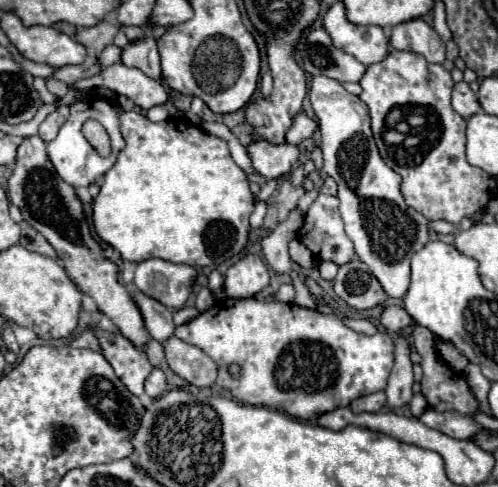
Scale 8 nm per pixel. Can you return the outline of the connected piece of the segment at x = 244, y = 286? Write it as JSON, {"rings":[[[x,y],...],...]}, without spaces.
{"rings":[[[248,254],[232,264],[224,276],[226,296],[230,298],[252,298],[264,290],[270,282],[264,260],[256,254]]]}

